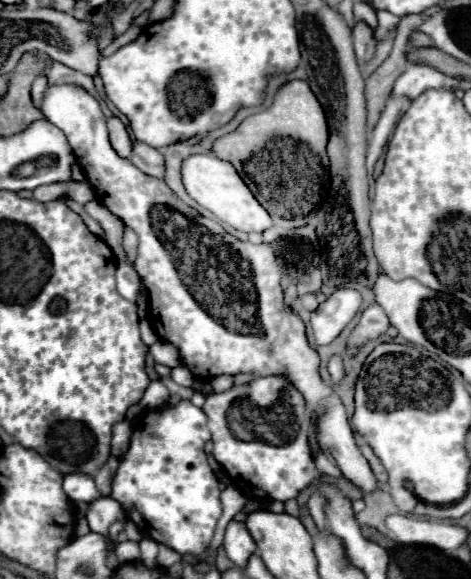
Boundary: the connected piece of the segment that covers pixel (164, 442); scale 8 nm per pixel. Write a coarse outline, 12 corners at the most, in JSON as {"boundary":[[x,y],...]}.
{"boundary":[[147,410],[109,496],[179,554],[209,548],[219,482],[207,416]]}

